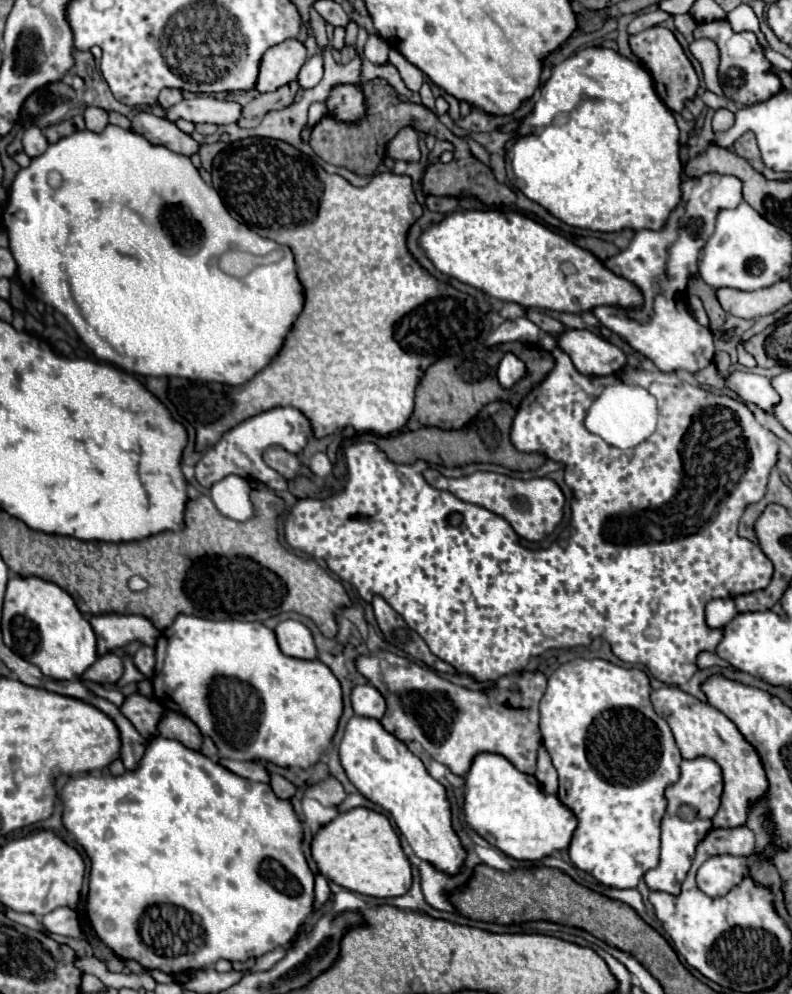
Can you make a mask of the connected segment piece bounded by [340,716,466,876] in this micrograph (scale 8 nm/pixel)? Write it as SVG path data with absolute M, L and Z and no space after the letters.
M362 716L350 718L340 744L340 762L360 794L390 812L418 858L448 876L456 876L462 870L466 850L452 828L452 808L446 788L436 782L426 772L422 760L416 758L398 738L386 732L378 720Z

